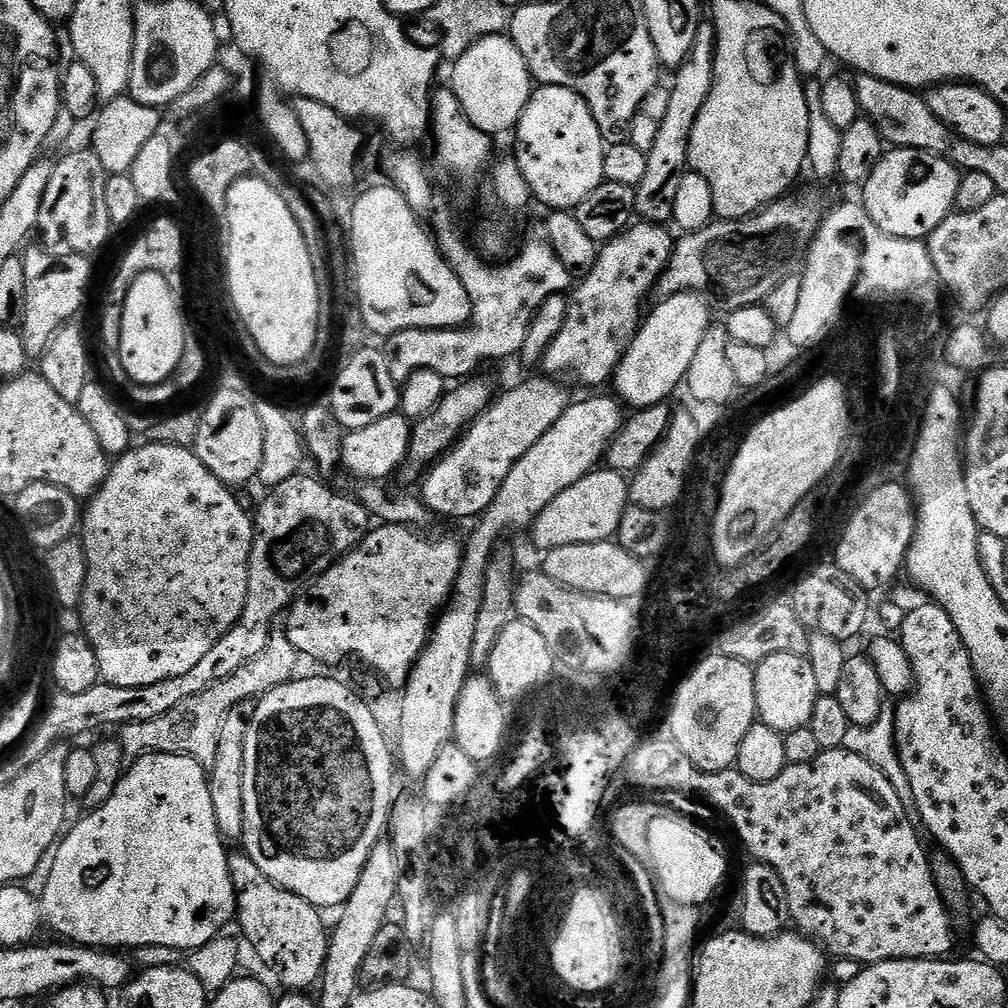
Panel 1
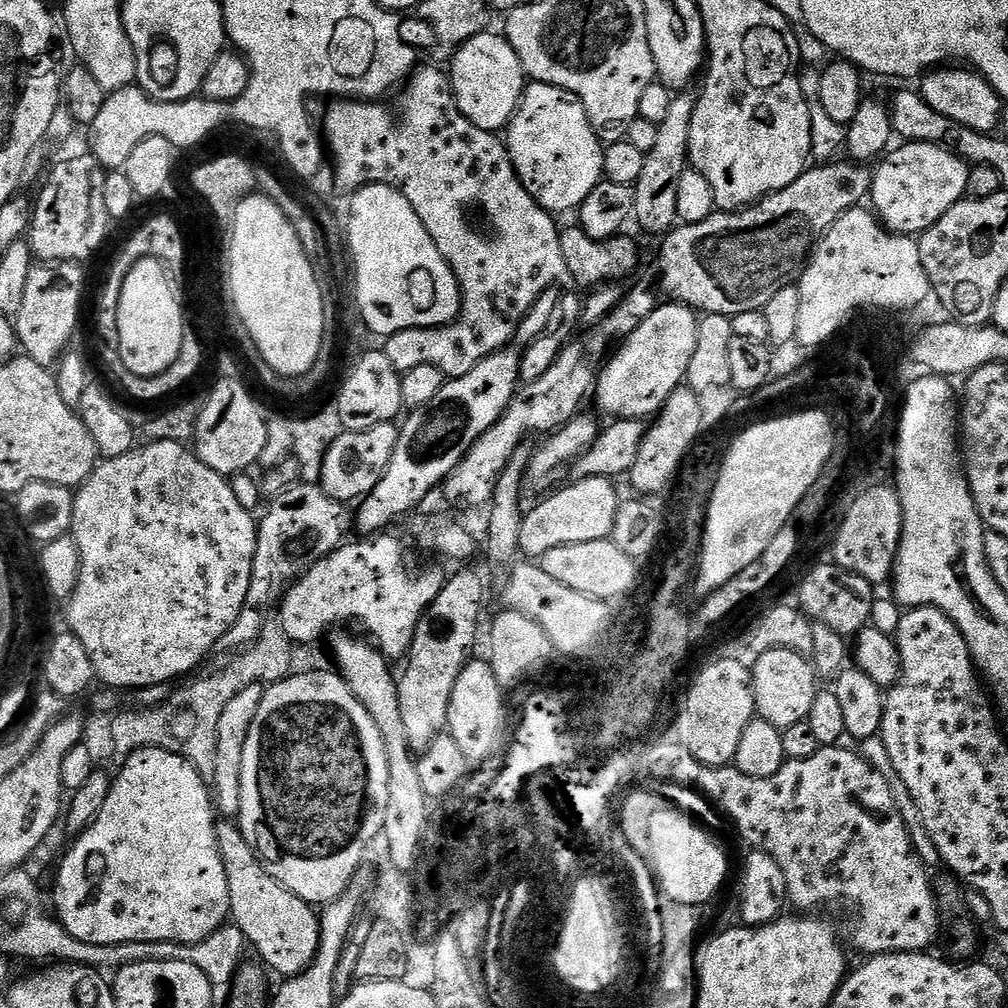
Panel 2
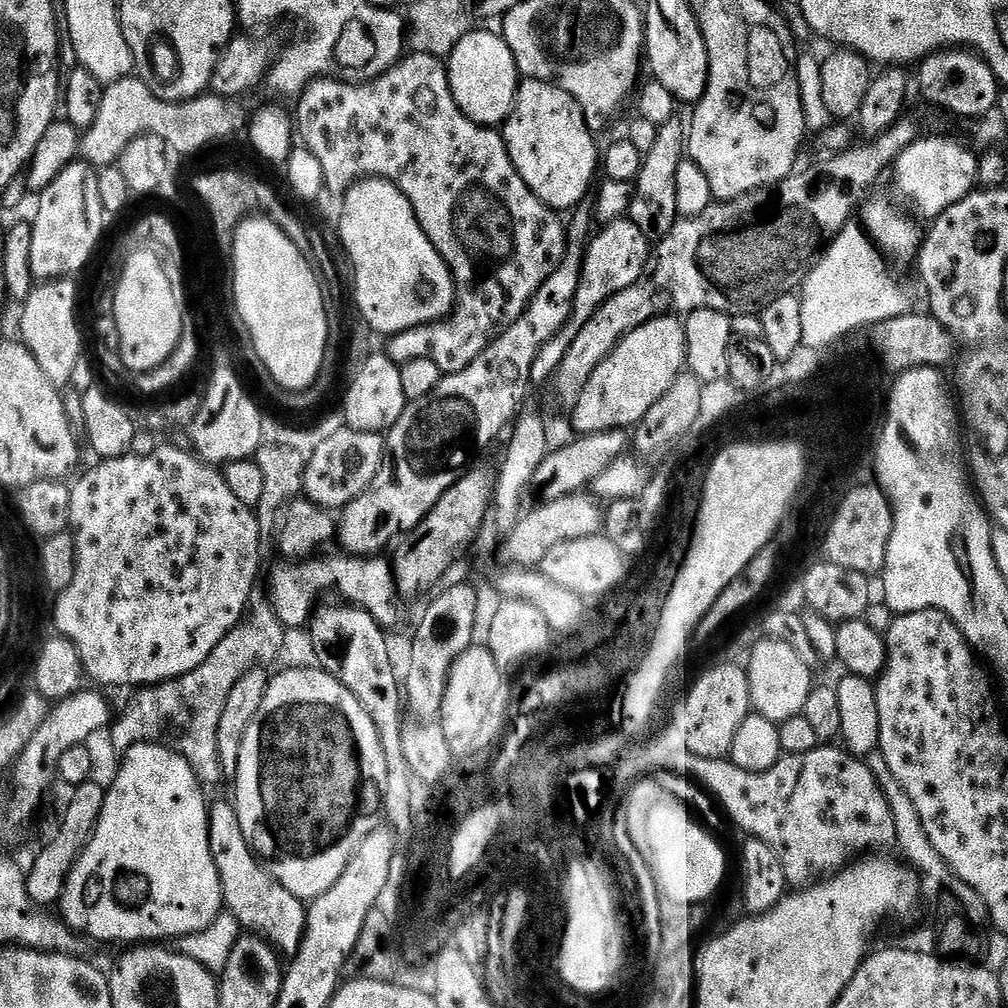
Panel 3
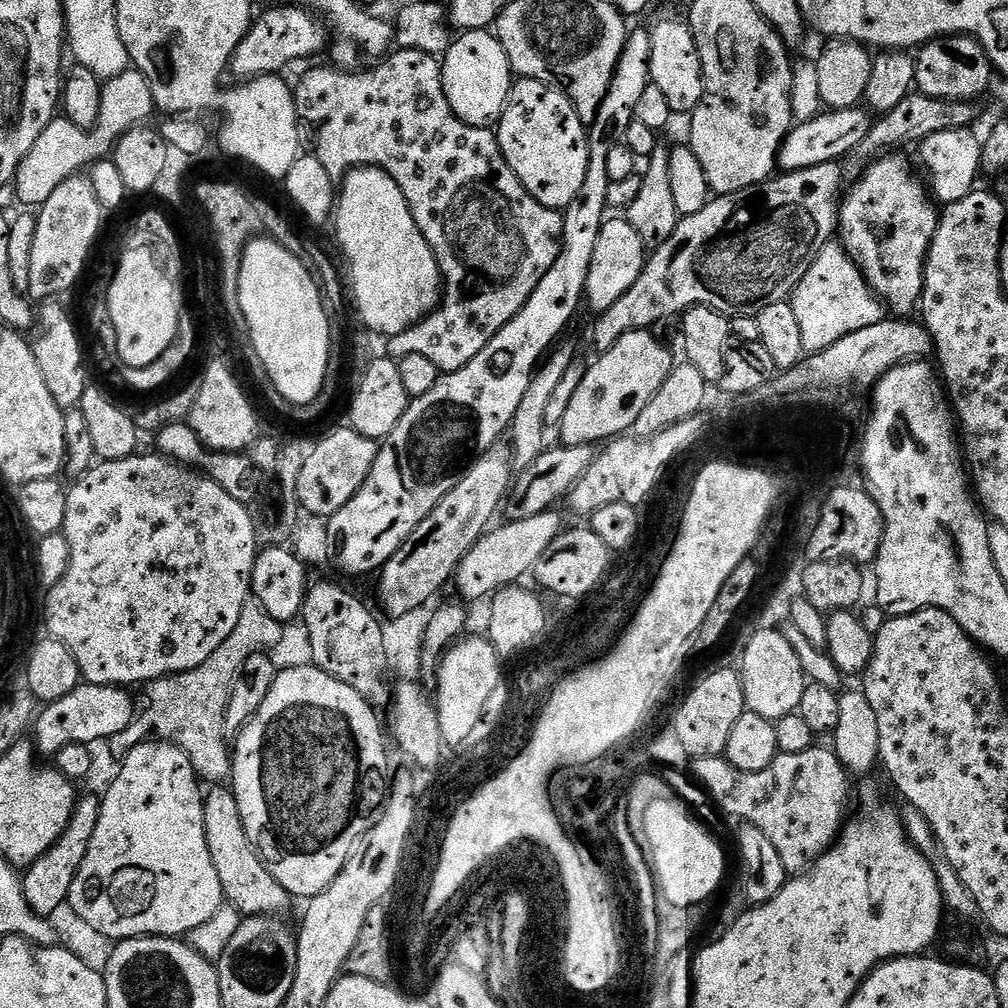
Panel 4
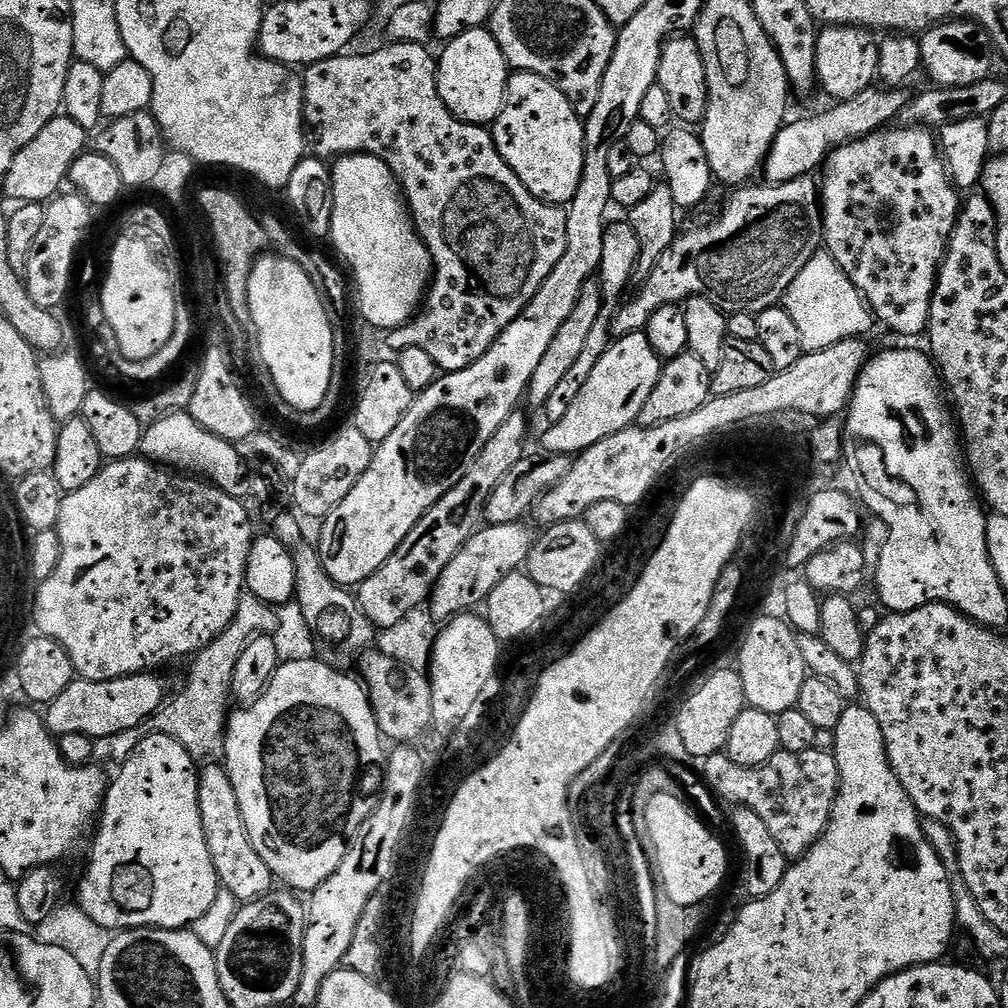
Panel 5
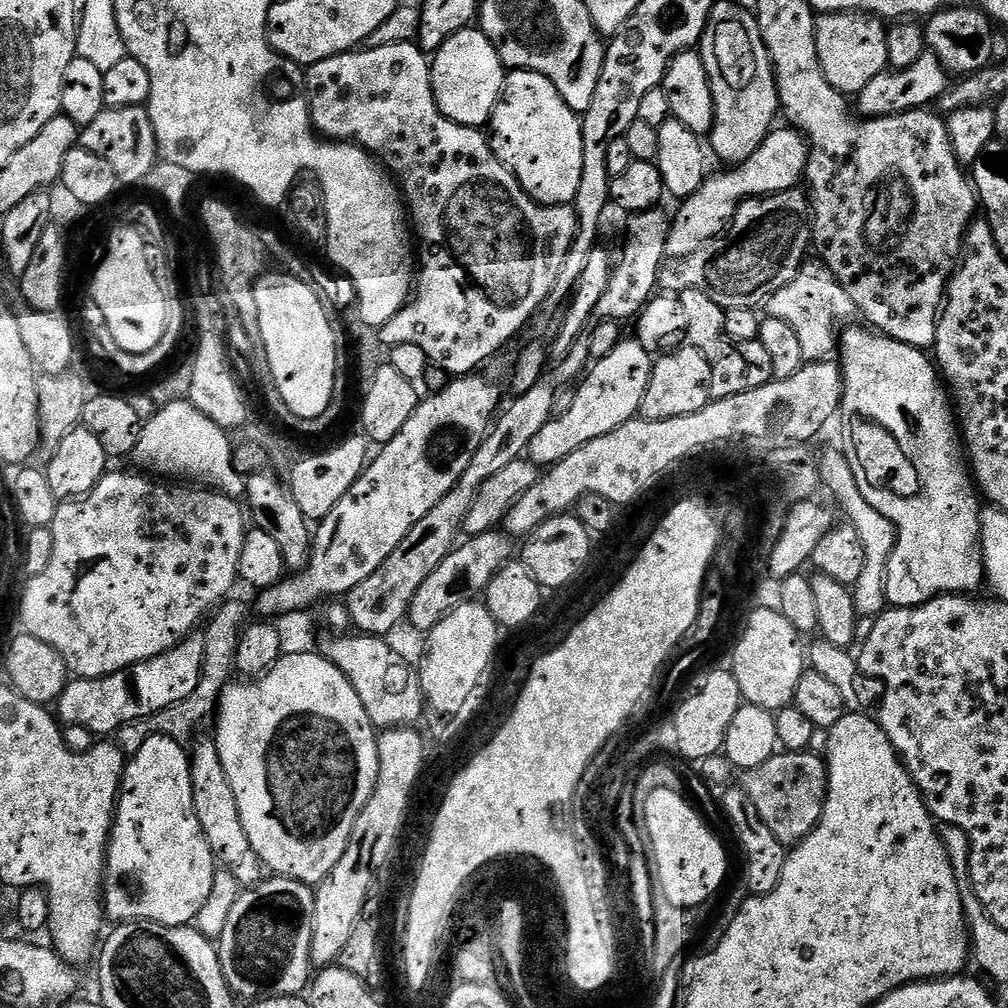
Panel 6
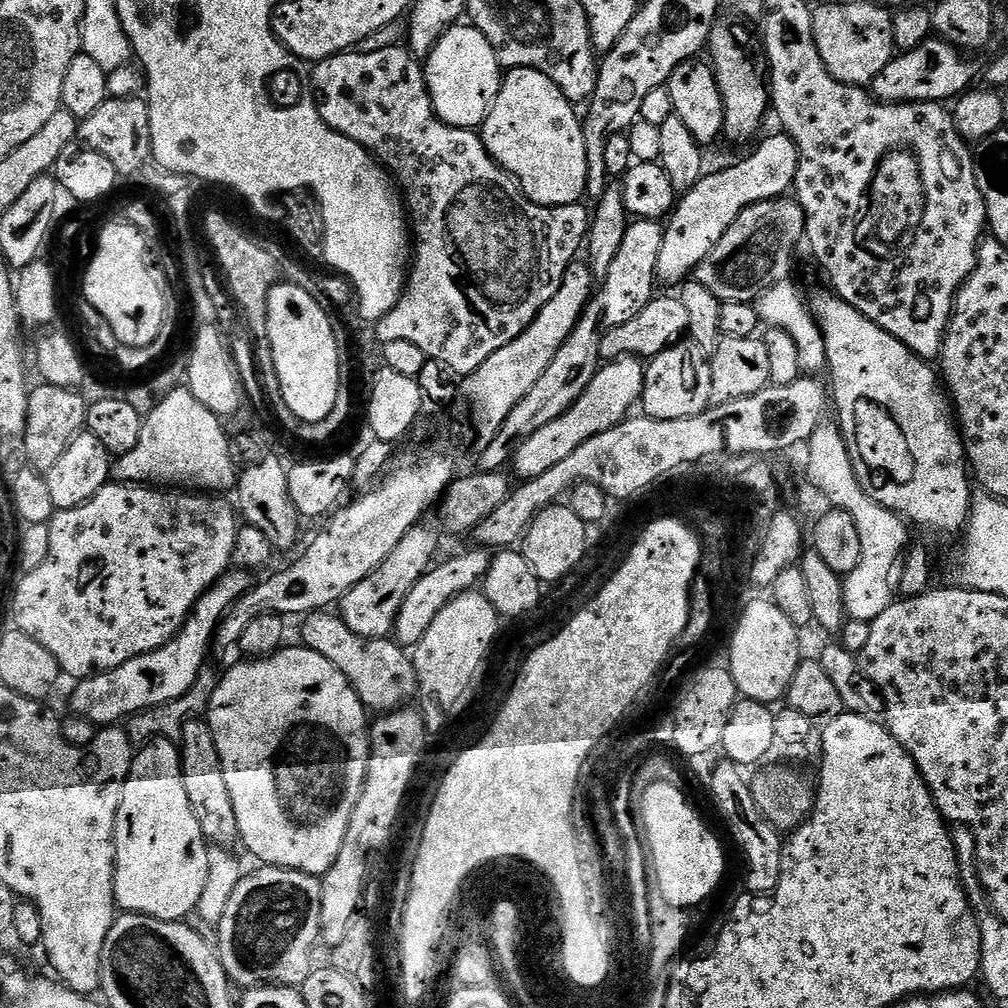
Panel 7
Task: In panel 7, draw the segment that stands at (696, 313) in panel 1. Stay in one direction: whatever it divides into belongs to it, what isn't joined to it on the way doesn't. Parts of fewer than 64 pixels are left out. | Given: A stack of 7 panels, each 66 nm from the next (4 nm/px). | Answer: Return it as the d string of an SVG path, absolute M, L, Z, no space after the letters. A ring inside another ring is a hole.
M620 355L605 363L590 382L590 386L586 386L578 402L574 402L574 406L570 406L564 416L554 418L554 422L546 422L542 430L530 434L530 438L518 444L510 461L510 468L517 472L517 477L520 480L538 478L538 474L551 470L553 466L558 466L558 462L570 458L570 454L574 454L574 450L578 450L582 442L624 422L632 412L631 408L635 404L637 407L644 394L645 365L639 362L641 363L635 355Z

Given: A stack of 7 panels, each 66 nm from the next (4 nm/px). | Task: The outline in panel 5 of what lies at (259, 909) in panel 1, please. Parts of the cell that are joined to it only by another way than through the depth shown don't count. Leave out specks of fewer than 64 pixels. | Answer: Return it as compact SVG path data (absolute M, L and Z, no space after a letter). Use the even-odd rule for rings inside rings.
M208 762L199 769L198 775L198 814L202 814L202 834L206 834L206 850L210 850L210 862L214 862L221 889L234 894L238 902L262 898L267 892L273 891L274 877L270 866L266 866L258 850L254 850L254 842L250 842L250 834L242 818L242 806L238 806L238 794L234 794L234 782L230 782L227 767L220 762Z

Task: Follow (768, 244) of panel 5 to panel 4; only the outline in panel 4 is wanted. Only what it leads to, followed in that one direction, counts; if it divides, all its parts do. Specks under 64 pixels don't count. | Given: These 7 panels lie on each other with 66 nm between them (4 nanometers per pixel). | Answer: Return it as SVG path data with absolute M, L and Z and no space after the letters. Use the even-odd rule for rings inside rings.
M837 162L822 166L810 166L806 170L798 170L797 172L776 174L762 181L761 184L755 184L746 190L738 190L725 196L713 195L709 199L708 205L702 210L698 210L698 214L681 218L676 223L674 234L670 234L670 238L666 238L666 242L662 242L662 246L658 246L645 259L642 274L638 274L638 282L634 282L634 286L630 286L630 290L626 290L626 294L622 294L622 298L618 298L618 302L614 302L614 306L610 306L610 310L601 312L595 317L596 321L592 324L592 344L596 347L595 351L597 353L609 352L614 346L614 342L618 342L618 338L631 332L655 329L654 326L659 320L664 320L667 316L679 317L687 308L693 308L695 304L704 304L706 307L718 310L724 316L731 318L733 316L755 316L757 312L766 310L766 306L774 306L787 301L798 286L798 282L802 282L806 270L810 270L810 266L816 261L816 255L837 235L840 226L840 202L846 195L844 166L843 163Z

